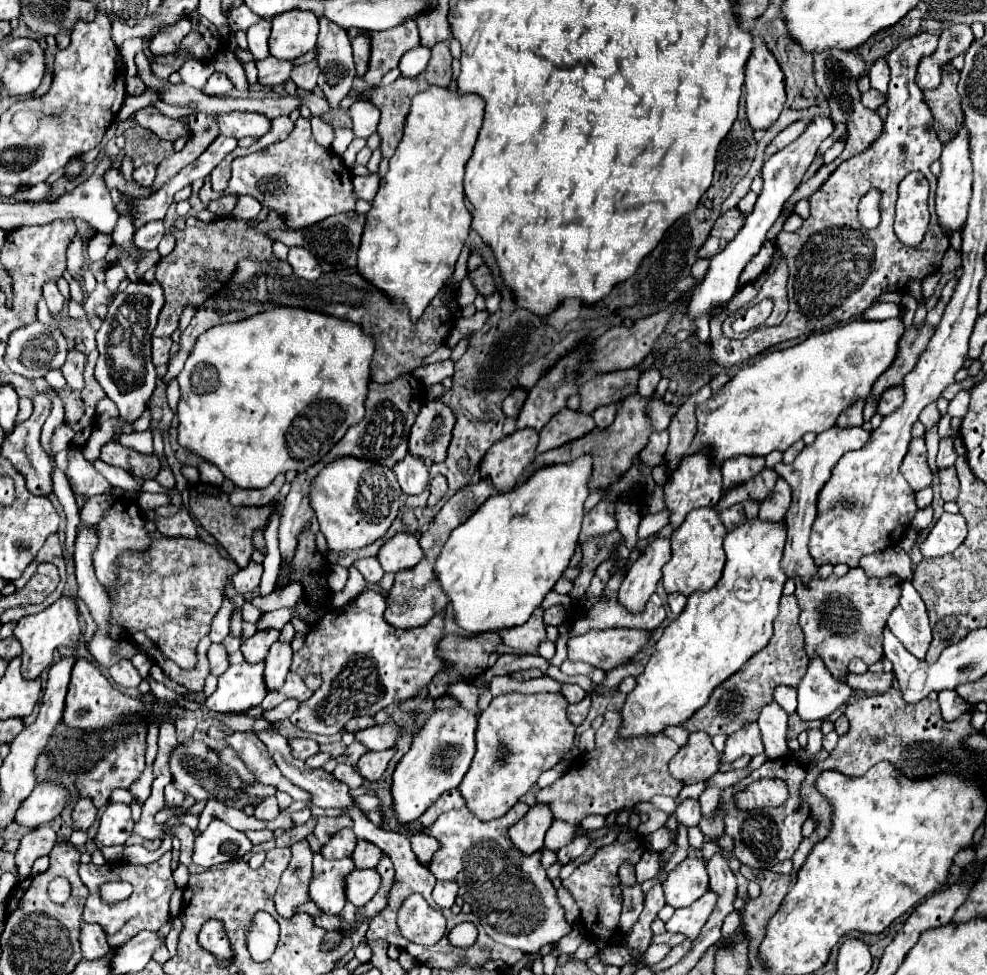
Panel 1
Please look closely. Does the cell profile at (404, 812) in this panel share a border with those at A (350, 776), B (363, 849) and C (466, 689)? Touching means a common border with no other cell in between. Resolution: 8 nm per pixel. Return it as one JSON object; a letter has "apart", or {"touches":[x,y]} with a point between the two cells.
{"A":"apart","B":"apart","C":{"touches":[469,709]}}

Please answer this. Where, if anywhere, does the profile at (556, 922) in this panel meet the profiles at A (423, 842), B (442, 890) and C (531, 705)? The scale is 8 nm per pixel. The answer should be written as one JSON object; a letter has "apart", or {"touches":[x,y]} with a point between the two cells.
{"A":{"touches":[436,840]},"B":{"touches":[451,880]},"C":{"touches":[490,819]}}

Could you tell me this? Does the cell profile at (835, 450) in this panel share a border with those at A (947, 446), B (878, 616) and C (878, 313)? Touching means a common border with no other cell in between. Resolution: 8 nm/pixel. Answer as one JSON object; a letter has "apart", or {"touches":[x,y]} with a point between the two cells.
{"A":"apart","B":{"touches":[808,581]},"C":"apart"}

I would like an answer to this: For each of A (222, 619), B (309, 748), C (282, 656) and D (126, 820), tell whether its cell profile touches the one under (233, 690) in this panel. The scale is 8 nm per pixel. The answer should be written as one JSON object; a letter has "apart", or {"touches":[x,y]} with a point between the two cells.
{"A":"apart","B":"apart","C":{"touches":[263,677]},"D":"apart"}

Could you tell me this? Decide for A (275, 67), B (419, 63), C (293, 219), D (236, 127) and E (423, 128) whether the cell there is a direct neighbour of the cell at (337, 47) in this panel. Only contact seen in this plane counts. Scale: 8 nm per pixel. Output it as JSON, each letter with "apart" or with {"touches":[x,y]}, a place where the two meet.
{"A":"apart","B":"apart","C":"apart","D":"apart","E":"apart"}

